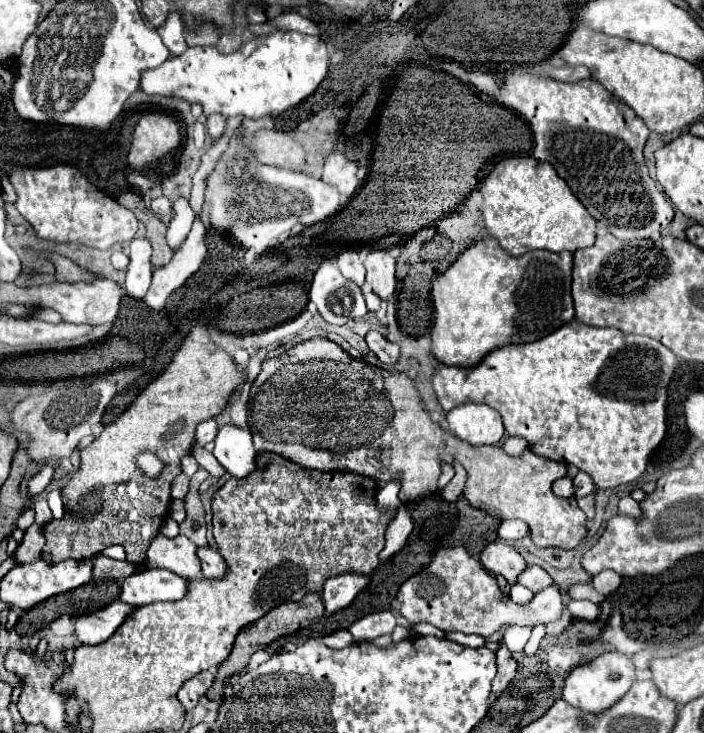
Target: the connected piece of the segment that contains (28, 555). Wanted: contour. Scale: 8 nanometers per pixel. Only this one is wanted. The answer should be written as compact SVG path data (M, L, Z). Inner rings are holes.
M32 525L26 529L22 543L16 547L14 551L14 559L18 565L22 563L34 563L44 547L44 535L42 535L42 527L40 525Z

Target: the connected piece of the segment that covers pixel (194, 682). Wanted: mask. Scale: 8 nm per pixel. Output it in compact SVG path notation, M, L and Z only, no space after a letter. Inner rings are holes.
M204 671L204 673L198 673L196 677L188 679L180 691L178 691L178 699L180 703L184 705L186 711L190 711L192 707L196 707L198 699L202 695L206 695L206 691L212 687L212 681L214 681L214 673L212 671Z

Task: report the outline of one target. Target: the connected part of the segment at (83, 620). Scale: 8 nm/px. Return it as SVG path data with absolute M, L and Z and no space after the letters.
M114 601L104 609L94 613L74 617L74 627L80 643L84 645L98 645L112 637L112 633L124 623L124 619L134 611L134 605L124 601Z

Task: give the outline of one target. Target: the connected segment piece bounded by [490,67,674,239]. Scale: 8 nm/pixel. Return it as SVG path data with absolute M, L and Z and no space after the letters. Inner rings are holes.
M496 67L490 73L500 79L500 91L494 99L528 121L534 137L532 157L550 163L590 215L604 223L612 235L650 239L674 219L672 203L650 179L644 163L642 151L650 131L628 105L594 79L562 83L534 71L516 73Z

